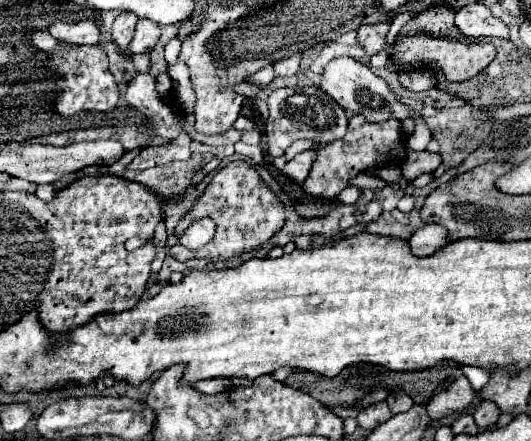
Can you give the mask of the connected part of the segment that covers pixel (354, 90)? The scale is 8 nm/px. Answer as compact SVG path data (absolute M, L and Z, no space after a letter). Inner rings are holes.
M341 56L341 58L333 58L325 68L323 68L323 76L321 76L321 86L319 86L325 94L329 94L341 108L351 110L355 114L363 114L369 122L385 122L385 118L397 118L397 120L405 120L405 118L413 118L409 108L405 104L399 104L395 100L395 94L389 90L389 86L375 76L365 64L349 58L349 56Z

